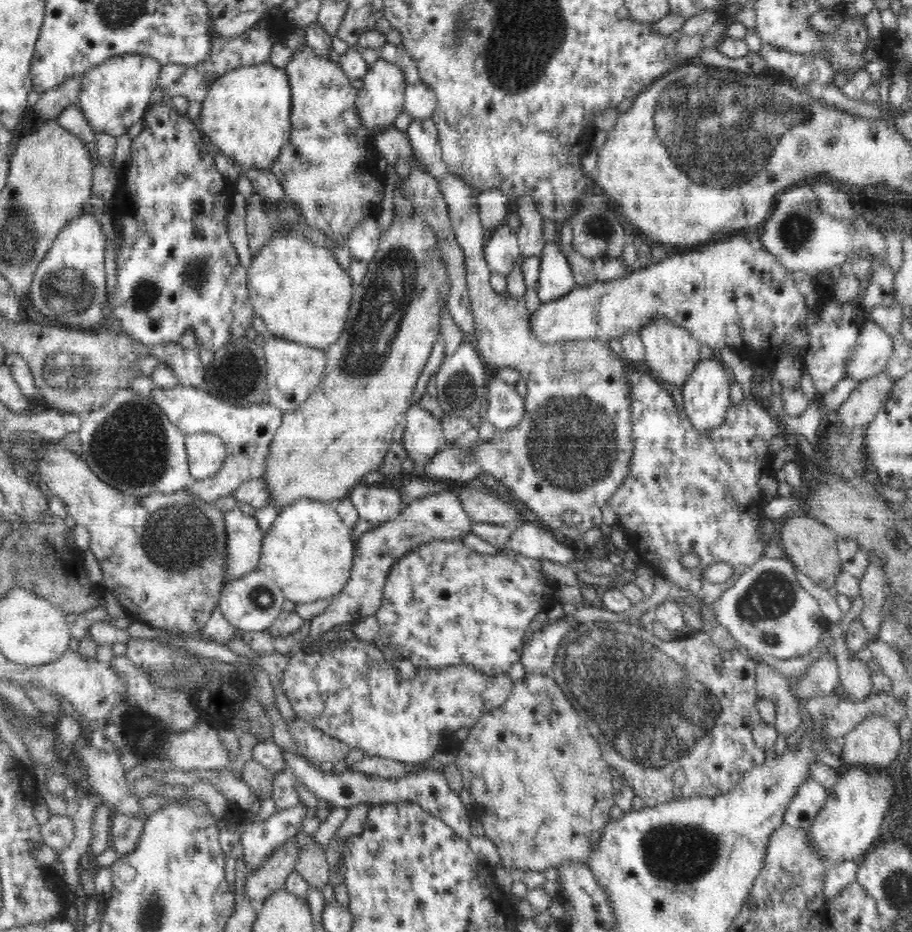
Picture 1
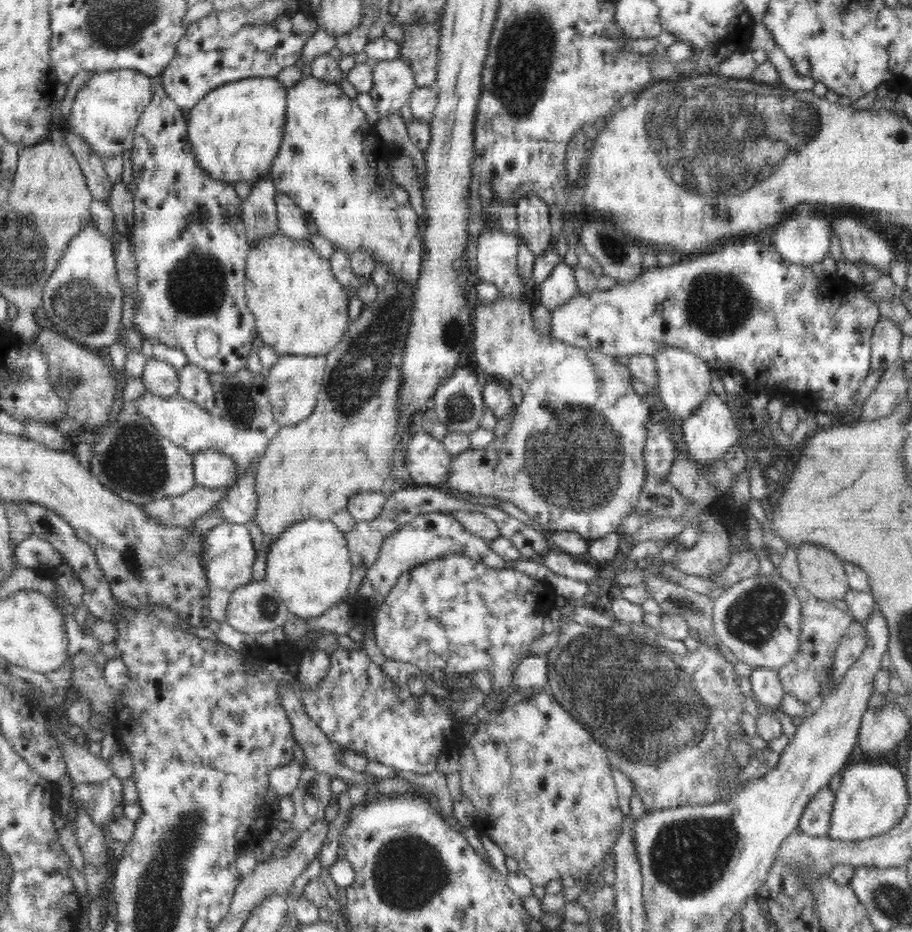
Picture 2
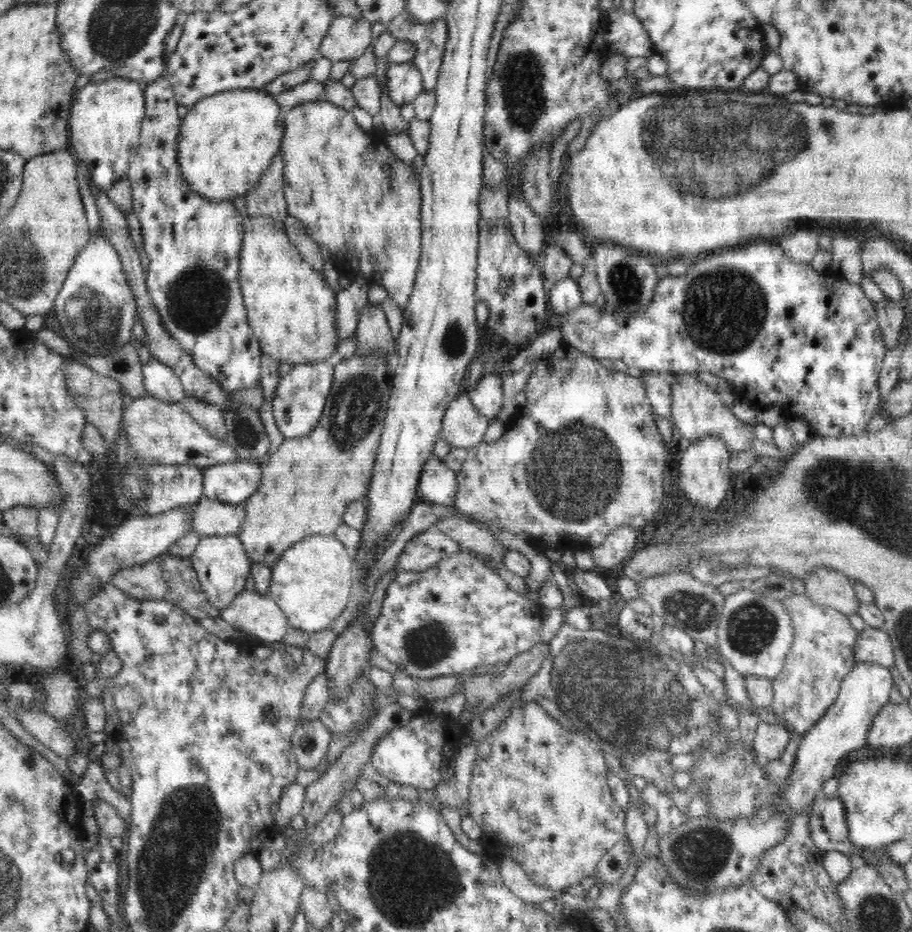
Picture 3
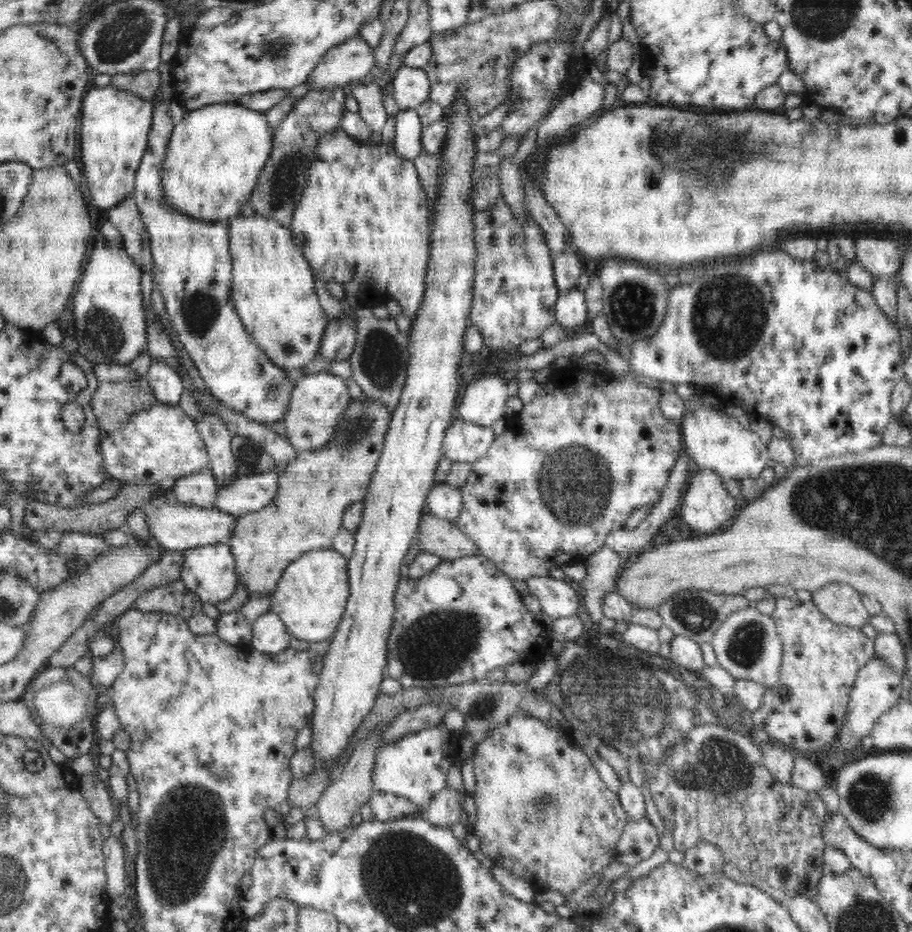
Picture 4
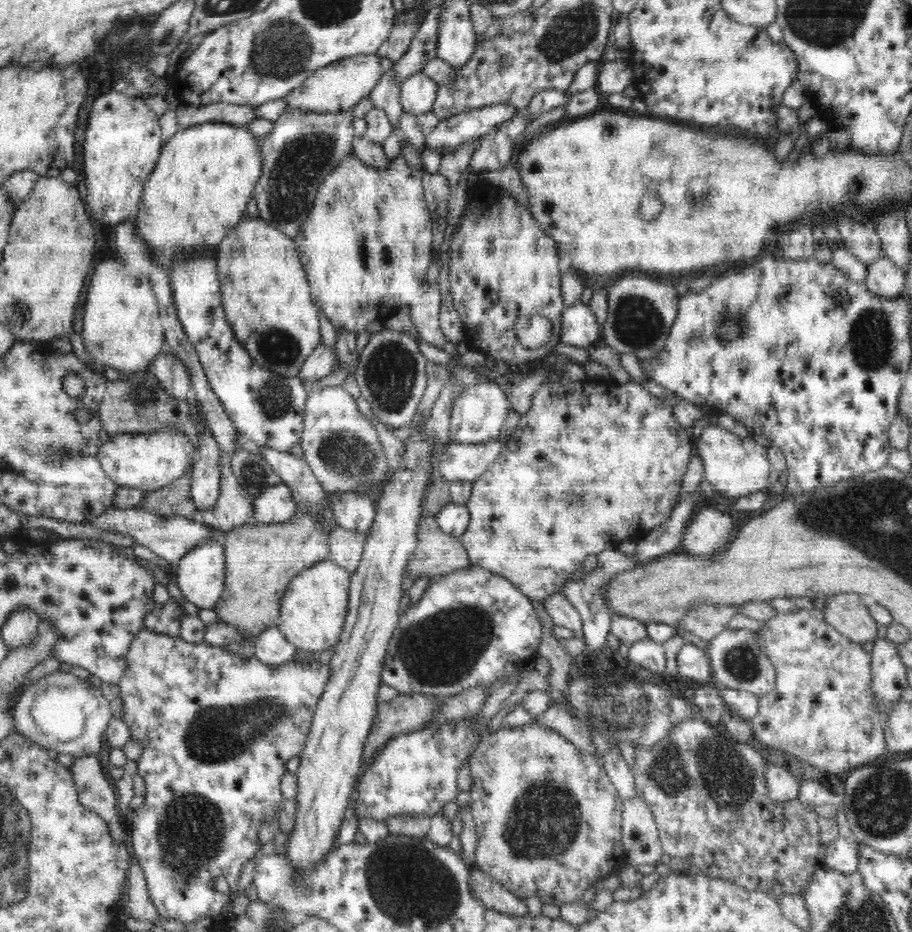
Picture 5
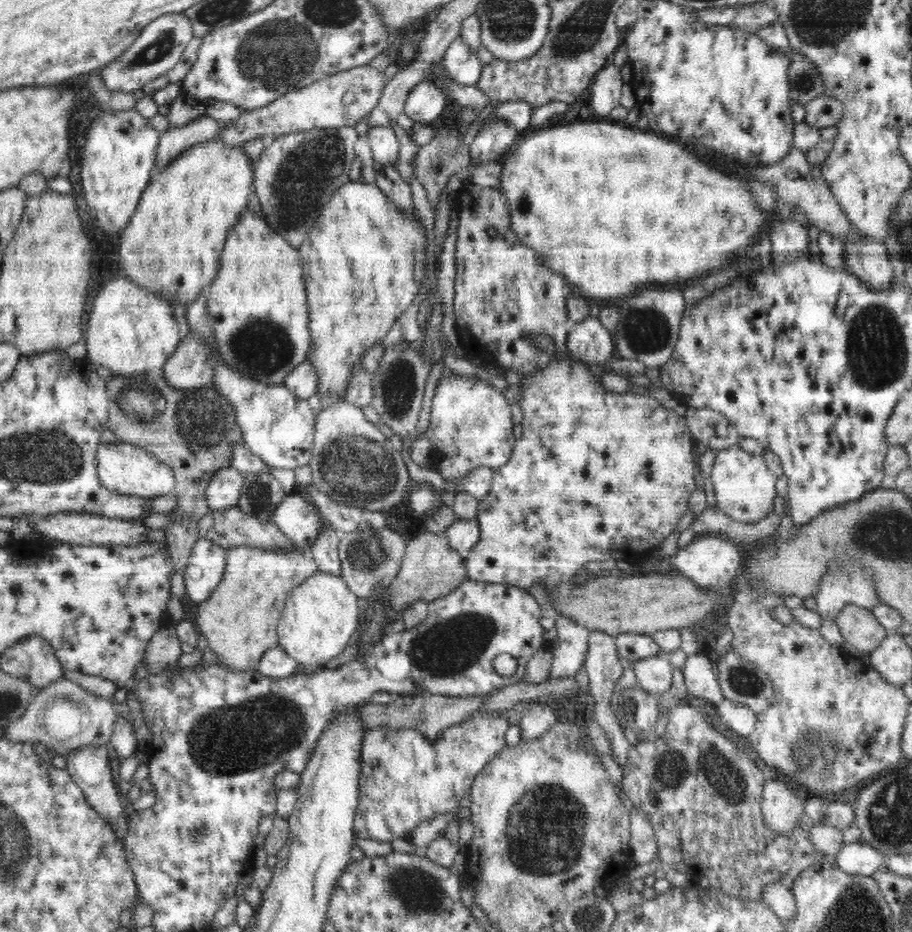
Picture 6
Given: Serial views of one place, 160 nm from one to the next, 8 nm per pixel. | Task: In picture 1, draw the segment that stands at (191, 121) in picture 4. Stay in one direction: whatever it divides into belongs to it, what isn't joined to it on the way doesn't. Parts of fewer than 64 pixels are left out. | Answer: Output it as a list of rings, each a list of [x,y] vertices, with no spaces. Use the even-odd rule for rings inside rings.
[[[270,62],[227,70],[208,87],[200,112],[202,134],[219,154],[240,163],[245,170],[268,170],[289,142],[292,89],[284,67]]]

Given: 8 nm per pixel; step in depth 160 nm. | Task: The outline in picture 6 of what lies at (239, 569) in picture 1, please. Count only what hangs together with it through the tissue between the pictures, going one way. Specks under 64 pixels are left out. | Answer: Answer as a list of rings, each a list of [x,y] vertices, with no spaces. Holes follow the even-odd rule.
[[[199,538],[183,572],[188,599],[197,605],[207,602],[221,584],[225,568],[226,549]]]

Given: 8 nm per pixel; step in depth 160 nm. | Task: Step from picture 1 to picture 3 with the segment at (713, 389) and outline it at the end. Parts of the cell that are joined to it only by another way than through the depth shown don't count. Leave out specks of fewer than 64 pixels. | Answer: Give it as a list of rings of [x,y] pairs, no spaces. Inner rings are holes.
[[[708,435],[695,441],[682,443],[677,456],[677,460],[680,460],[679,486],[685,496],[694,506],[701,506],[708,510],[716,510],[722,506],[730,486],[730,479],[733,477],[728,465],[730,453],[724,439],[720,439],[718,435]]]

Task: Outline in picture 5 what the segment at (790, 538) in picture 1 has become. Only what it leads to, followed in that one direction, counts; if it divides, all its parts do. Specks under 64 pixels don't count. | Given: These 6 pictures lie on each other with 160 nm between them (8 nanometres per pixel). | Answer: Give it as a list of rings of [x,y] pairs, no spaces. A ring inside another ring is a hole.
[[[858,594],[829,596],[823,613],[826,623],[850,641],[864,644],[877,639],[878,623]]]

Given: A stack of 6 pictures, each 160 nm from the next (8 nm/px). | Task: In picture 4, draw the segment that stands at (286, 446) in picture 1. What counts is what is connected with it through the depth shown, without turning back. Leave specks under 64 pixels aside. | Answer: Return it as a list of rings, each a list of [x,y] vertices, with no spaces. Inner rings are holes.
[[[366,394],[363,401],[350,399],[335,426],[333,439],[324,448],[299,451],[297,457],[279,472],[274,500],[254,513],[249,512],[238,517],[228,546],[236,561],[234,569],[238,582],[245,585],[249,594],[248,600],[252,594],[272,597],[284,569],[296,560],[296,557],[316,549],[332,549],[334,536],[343,528],[344,512],[352,503],[362,501],[367,495],[372,473],[380,460],[391,416],[391,410],[384,403],[370,399]]]

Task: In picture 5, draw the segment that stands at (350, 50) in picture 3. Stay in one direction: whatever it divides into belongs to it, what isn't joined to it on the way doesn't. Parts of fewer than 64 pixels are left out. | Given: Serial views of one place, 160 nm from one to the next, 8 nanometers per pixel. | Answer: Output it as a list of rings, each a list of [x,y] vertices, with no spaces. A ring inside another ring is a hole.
[[[359,54],[337,60],[335,63],[319,68],[312,73],[306,82],[292,90],[290,94],[284,95],[288,109],[300,109],[301,112],[344,112],[352,109],[362,100],[369,98],[370,91],[379,81],[384,70],[380,65],[380,57],[374,54]]]

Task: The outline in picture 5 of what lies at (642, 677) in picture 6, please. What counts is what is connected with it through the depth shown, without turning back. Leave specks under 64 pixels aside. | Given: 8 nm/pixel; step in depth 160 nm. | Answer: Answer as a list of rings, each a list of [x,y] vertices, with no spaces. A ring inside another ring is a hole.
[[[648,637],[633,642],[631,645],[628,658],[634,665],[652,673],[666,675],[666,654],[662,643]]]

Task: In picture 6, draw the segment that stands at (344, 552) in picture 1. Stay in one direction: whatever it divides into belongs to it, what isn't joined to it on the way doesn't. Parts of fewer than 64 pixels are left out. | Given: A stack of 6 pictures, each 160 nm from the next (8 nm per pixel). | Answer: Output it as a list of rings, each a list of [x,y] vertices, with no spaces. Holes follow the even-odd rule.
[[[316,571],[292,590],[285,604],[277,629],[278,643],[300,665],[323,668],[360,634],[361,601],[350,591],[342,575]]]

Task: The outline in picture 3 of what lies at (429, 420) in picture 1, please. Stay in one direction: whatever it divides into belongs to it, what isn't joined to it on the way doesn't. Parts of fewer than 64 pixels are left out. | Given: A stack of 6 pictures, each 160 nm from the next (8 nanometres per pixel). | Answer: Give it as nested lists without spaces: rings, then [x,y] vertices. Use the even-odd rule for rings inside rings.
[[[432,455],[423,466],[417,488],[418,501],[436,505],[454,505],[457,491],[456,473],[446,461]]]

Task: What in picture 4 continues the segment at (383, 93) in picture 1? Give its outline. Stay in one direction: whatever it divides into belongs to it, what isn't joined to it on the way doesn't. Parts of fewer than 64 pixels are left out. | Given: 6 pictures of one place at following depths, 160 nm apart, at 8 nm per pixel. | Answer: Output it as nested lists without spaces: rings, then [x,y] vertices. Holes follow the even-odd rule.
[[[402,65],[395,70],[391,88],[400,109],[415,109],[418,104],[428,100],[430,81],[424,69]]]

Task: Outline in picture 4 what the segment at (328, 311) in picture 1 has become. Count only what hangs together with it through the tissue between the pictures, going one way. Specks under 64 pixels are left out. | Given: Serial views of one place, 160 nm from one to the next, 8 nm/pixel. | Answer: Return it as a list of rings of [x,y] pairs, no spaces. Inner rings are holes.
[[[254,214],[228,220],[232,255],[232,303],[252,340],[282,370],[302,368],[314,360],[329,320],[314,288],[314,272],[295,244],[292,231]]]

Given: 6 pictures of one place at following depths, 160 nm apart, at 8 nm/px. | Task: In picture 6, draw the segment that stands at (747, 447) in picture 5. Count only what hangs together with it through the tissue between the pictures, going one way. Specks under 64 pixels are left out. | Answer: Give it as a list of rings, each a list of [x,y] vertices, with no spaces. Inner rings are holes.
[[[740,445],[723,448],[716,453],[710,476],[717,509],[736,521],[753,523],[779,507],[776,493],[778,476],[770,472],[763,455],[750,454],[742,450]]]

